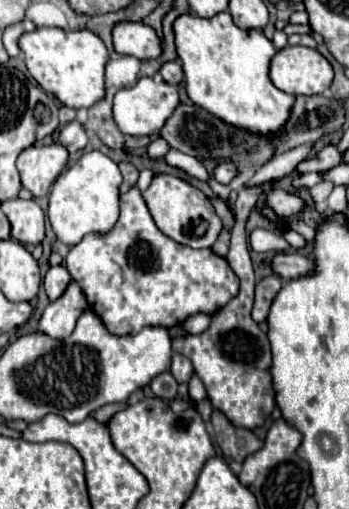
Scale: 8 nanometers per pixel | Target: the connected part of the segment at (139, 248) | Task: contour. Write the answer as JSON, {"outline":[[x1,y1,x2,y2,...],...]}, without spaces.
{"outline":[[131,187,121,195,121,215,109,233,89,233,81,243,71,247,67,255,67,269,71,277,81,285,89,307,101,317,113,335,133,335,147,325,175,327,195,313,213,315,239,291,239,279,229,267,227,259,219,257,211,249,191,249,179,245,157,229,137,187]]}

